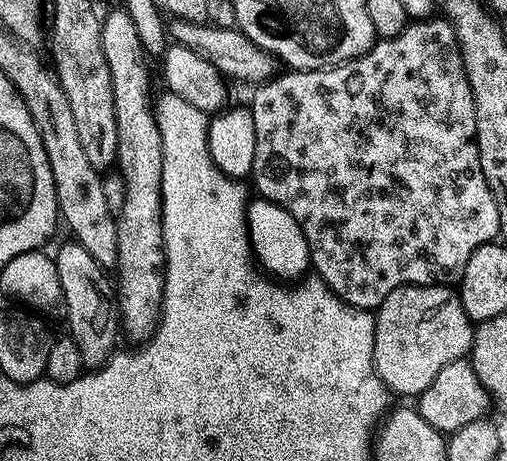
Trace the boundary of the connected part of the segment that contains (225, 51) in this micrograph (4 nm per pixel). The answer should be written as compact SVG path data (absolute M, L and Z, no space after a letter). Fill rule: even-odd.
M168 17L166 32L175 44L194 51L194 55L202 55L202 59L206 59L206 63L213 65L225 78L233 77L236 81L245 81L249 87L255 87L263 85L265 81L277 76L278 62L276 58L266 50L259 49L237 28L222 29L209 23L187 21L181 17Z

